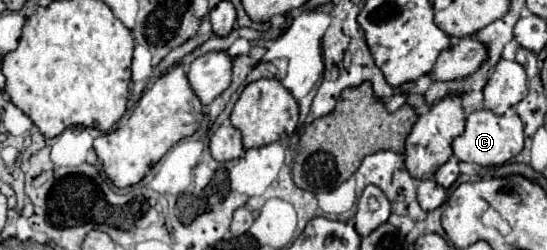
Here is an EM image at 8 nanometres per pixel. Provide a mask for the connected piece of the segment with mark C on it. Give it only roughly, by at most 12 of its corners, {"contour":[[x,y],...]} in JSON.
{"contour":[[476,110],[454,156],[500,166],[524,148],[518,114]]}

